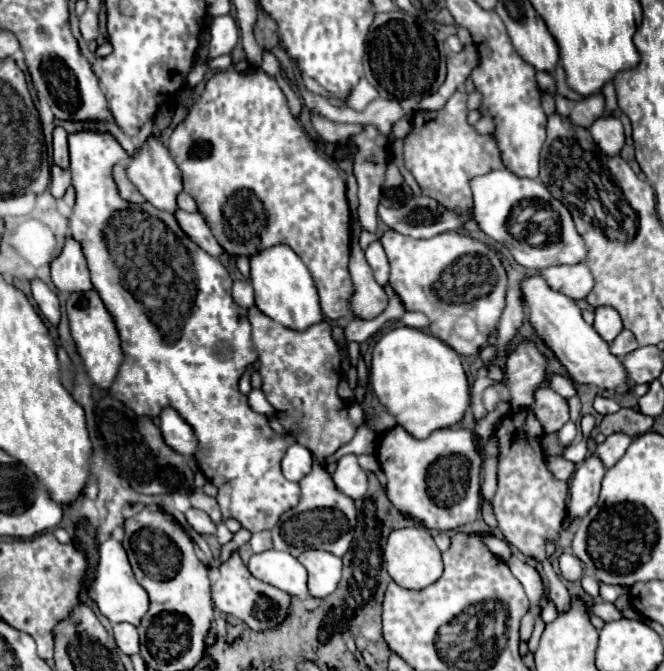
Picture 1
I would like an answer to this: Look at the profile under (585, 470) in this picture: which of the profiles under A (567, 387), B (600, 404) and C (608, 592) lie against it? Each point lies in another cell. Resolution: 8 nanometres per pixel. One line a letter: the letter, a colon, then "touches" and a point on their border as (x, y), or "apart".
A: apart
B: apart
C: apart

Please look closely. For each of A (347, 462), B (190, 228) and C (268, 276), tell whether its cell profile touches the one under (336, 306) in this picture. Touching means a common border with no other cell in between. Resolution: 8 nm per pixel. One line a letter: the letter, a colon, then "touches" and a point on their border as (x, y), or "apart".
A: apart
B: touches (211, 231)
C: touches (303, 263)

